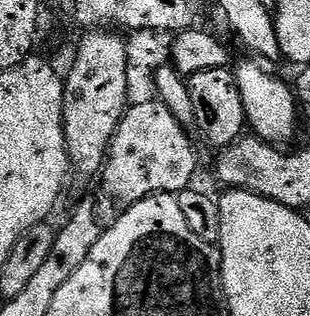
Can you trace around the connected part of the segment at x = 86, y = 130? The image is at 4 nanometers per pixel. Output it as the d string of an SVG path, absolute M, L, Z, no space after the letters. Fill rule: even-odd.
M98 28L93 32L86 32L82 43L77 43L75 64L69 75L64 78L66 91L64 92L64 136L70 157L73 173L94 174L101 171L110 142L114 139L116 128L120 120L126 115L128 105L128 52L127 39L121 33L111 32L106 28Z

